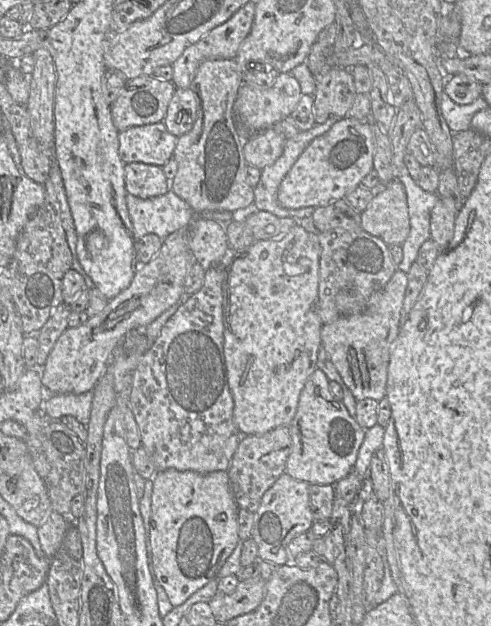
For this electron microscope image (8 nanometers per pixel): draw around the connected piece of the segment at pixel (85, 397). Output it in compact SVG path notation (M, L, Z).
M47 392L40 409L52 419L60 419L62 416L75 417L85 426L89 423L93 392L82 394L50 394Z

